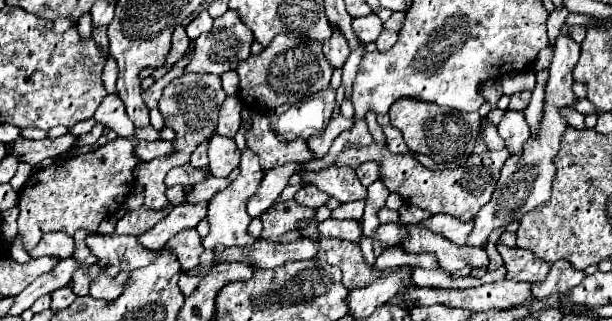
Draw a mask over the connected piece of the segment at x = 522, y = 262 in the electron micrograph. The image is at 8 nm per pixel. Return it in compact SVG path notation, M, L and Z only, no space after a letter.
M497 240L497 250L503 256L507 278L515 282L543 282L549 274L549 264L523 248L507 248Z

